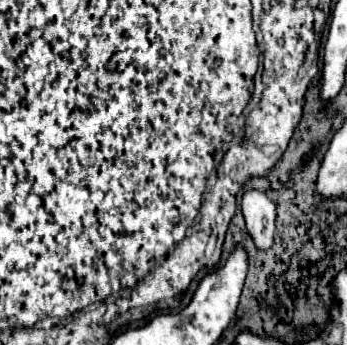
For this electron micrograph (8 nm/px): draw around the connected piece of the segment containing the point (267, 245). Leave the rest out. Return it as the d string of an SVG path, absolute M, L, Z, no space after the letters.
M251 189L243 195L241 211L255 247L261 251L271 249L275 235L275 203L265 193Z

